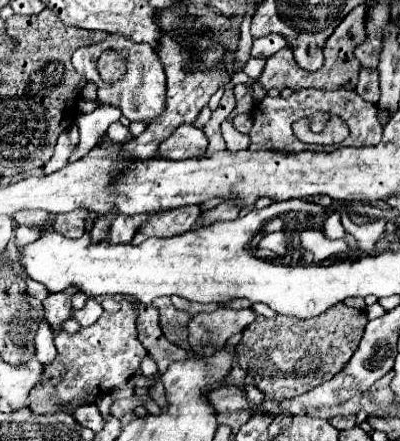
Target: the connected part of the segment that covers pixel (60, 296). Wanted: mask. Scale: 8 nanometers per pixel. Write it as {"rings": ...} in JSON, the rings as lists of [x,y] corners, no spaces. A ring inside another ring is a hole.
{"rings":[[[73,287],[65,289],[61,293],[49,293],[47,299],[43,301],[45,307],[45,317],[49,321],[49,325],[59,331],[61,321],[69,319],[69,309],[71,309],[71,297],[73,297]]]}

